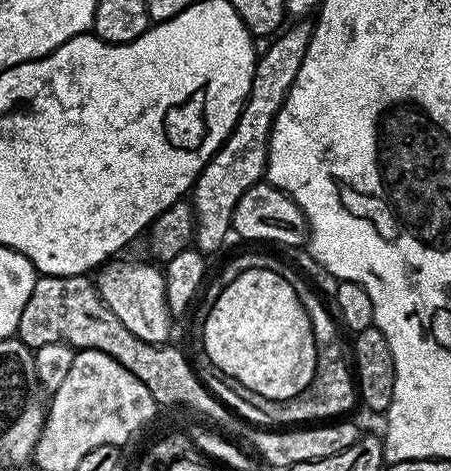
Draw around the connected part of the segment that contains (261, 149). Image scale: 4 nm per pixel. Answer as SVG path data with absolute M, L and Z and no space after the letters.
M297 19L289 30L278 32L268 42L265 50L260 50L253 66L251 91L241 108L239 119L221 145L221 150L206 163L203 171L191 190L193 214L197 217L195 234L196 248L206 255L212 255L228 237L231 237L235 203L243 199L247 187L259 183L265 177L265 168L269 162L269 136L275 119L303 67L307 47L311 43L314 22L309 19Z

